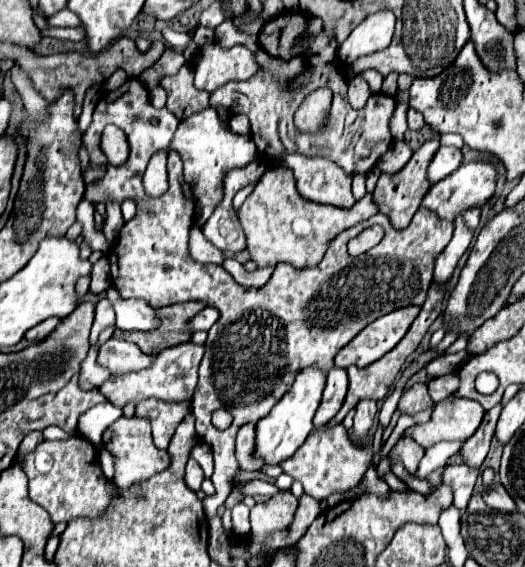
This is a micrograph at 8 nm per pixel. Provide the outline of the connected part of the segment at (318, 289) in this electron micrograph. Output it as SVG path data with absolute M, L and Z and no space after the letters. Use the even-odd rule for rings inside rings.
M128 79L120 89L116 91L108 91L94 107L94 117L90 127L86 129L82 143L88 151L90 157L90 165L104 165L104 177L88 183L88 201L106 203L113 201L122 203L125 199L134 199L136 201L136 215L126 223L126 227L122 227L122 235L120 235L120 243L114 245L110 249L110 277L116 285L116 289L120 291L122 297L140 297L144 301L148 301L150 305L170 305L170 303L184 303L184 301L204 301L210 307L216 307L220 311L220 317L216 321L216 325L212 325L212 329L208 331L208 339L206 339L206 353L204 359L200 363L200 377L198 377L198 387L196 393L192 397L192 413L196 417L196 433L198 439L202 443L206 443L212 449L214 455L214 475L212 475L212 483L216 493L214 495L206 495L202 505L204 505L204 513L208 517L216 517L216 511L220 505L224 505L226 497L230 495L230 481L236 479L236 471L238 471L238 463L234 457L234 439L236 439L236 431L240 425L244 423L258 423L262 417L266 417L272 407L284 397L284 393L292 387L296 375L306 369L306 367L318 367L322 371L330 371L334 367L334 357L336 353L348 345L368 323L372 323L374 319L398 309L398 307L406 307L406 305L422 305L430 287L430 277L432 277L432 263L424 265L424 257L432 255L436 257L452 239L454 233L454 225L450 221L440 219L436 213L430 213L426 209L418 209L418 213L414 215L412 223L402 229L396 231L388 217L384 217L382 213L372 215L366 221L360 221L358 225L354 225L352 229L344 229L344 233L338 233L330 243L328 249L324 253L324 259L318 267L308 269L308 271L296 271L292 265L288 263L278 263L272 277L268 279L266 285L262 287L244 287L240 283L234 281L234 277L220 265L200 265L196 261L192 261L190 253L188 253L188 229L192 225L192 217L194 217L194 199L192 199L192 189L190 185L184 181L182 177L182 161L180 155L170 147L172 137L178 129L180 121L164 107L164 109L156 109L150 99L148 99L148 89L138 81L138 79ZM152 117L158 117L158 125L152 123ZM106 125L116 125L126 133L128 145L130 145L130 157L126 163L114 167L108 165L106 155L100 147L100 139L102 139L102 131ZM156 151L168 151L168 181L170 181L170 189L160 195L160 197L150 197L144 193L142 187L142 173L150 161L150 157ZM378 221L378 225L384 229L384 239L372 247L370 251L358 255L358 257L350 257L346 251L346 241L352 239L354 235L358 235L362 229L374 225ZM400 259L408 263L408 267L416 267L416 269L400 269ZM216 409L228 409L234 415L234 423L226 429L220 431L210 423L210 415Z

